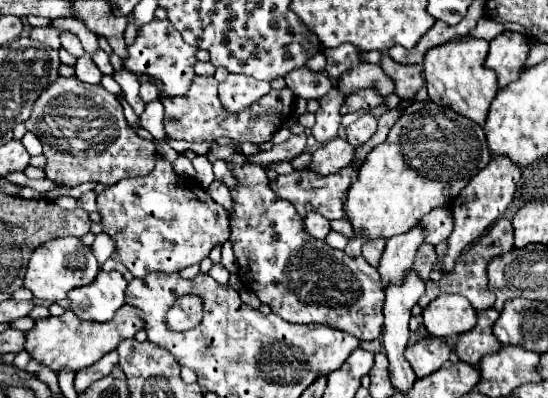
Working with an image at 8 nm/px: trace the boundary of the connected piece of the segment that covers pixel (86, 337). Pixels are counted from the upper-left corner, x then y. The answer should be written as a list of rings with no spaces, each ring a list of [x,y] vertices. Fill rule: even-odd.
[[[124,304],[116,316],[110,322],[98,324],[98,322],[86,322],[86,320],[78,320],[70,310],[66,310],[62,316],[54,318],[46,318],[46,320],[36,320],[34,328],[26,332],[26,344],[24,350],[42,366],[50,368],[54,374],[62,372],[62,370],[70,370],[70,372],[80,372],[88,366],[92,366],[94,362],[98,362],[98,358],[102,358],[104,354],[108,354],[110,350],[114,350],[120,340],[124,338],[134,338],[136,330],[144,328],[144,322],[140,318],[140,310]]]

